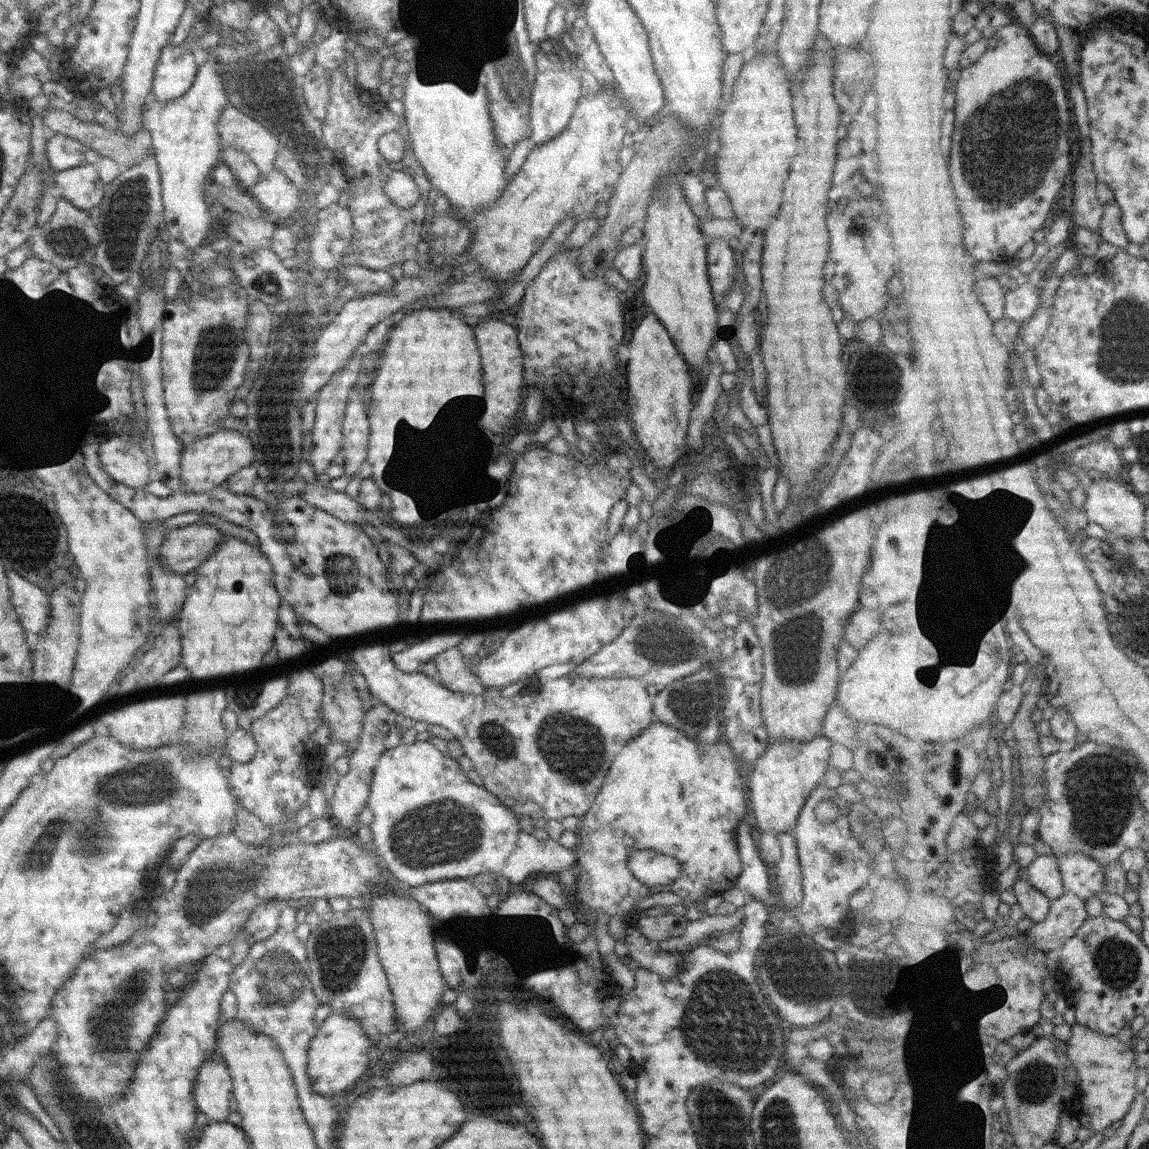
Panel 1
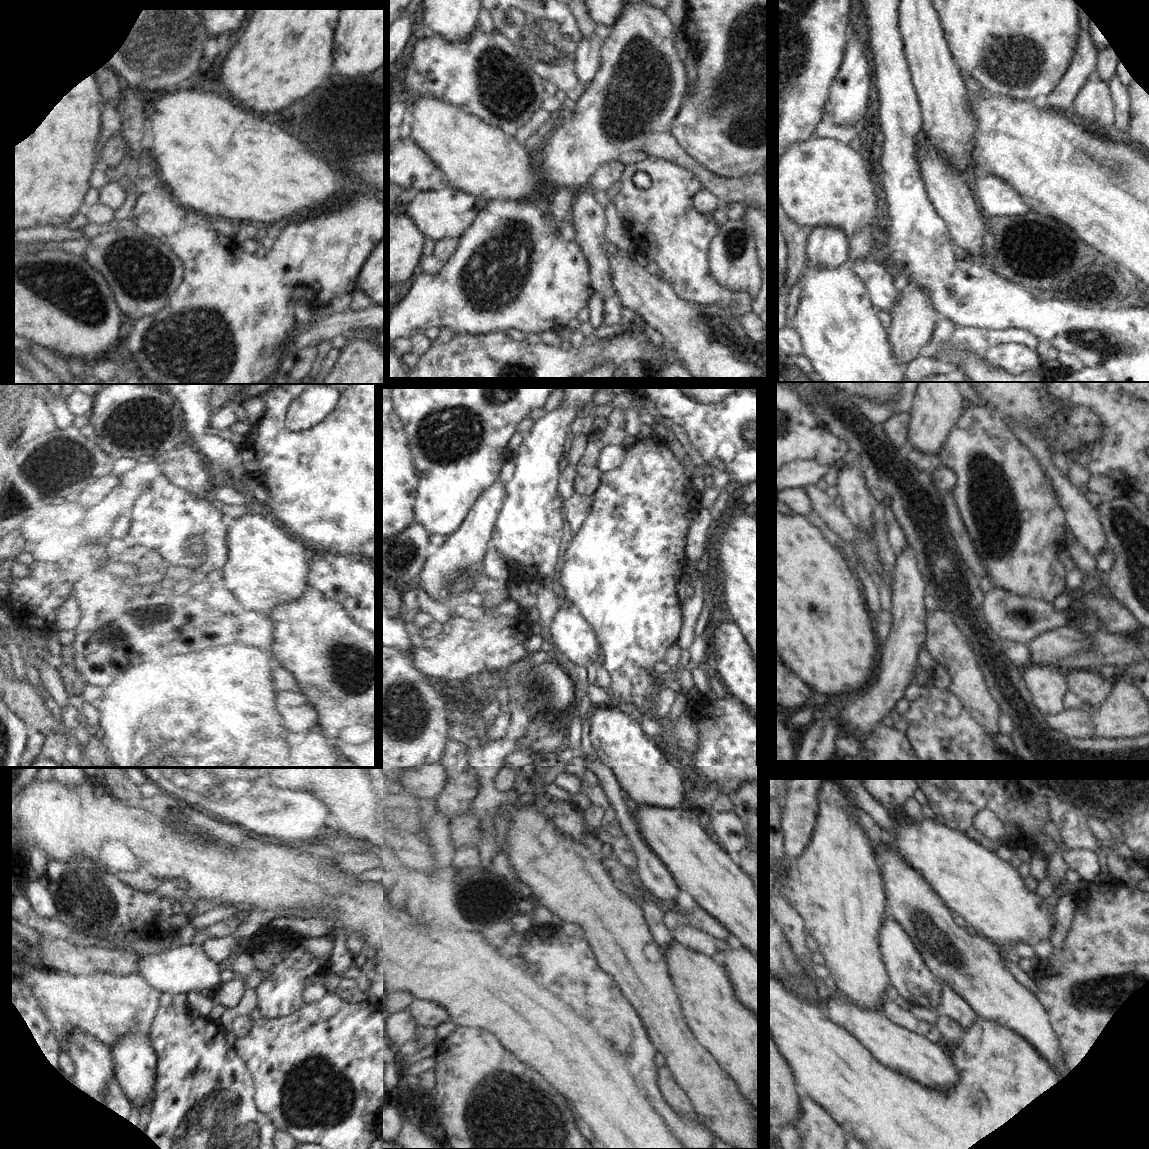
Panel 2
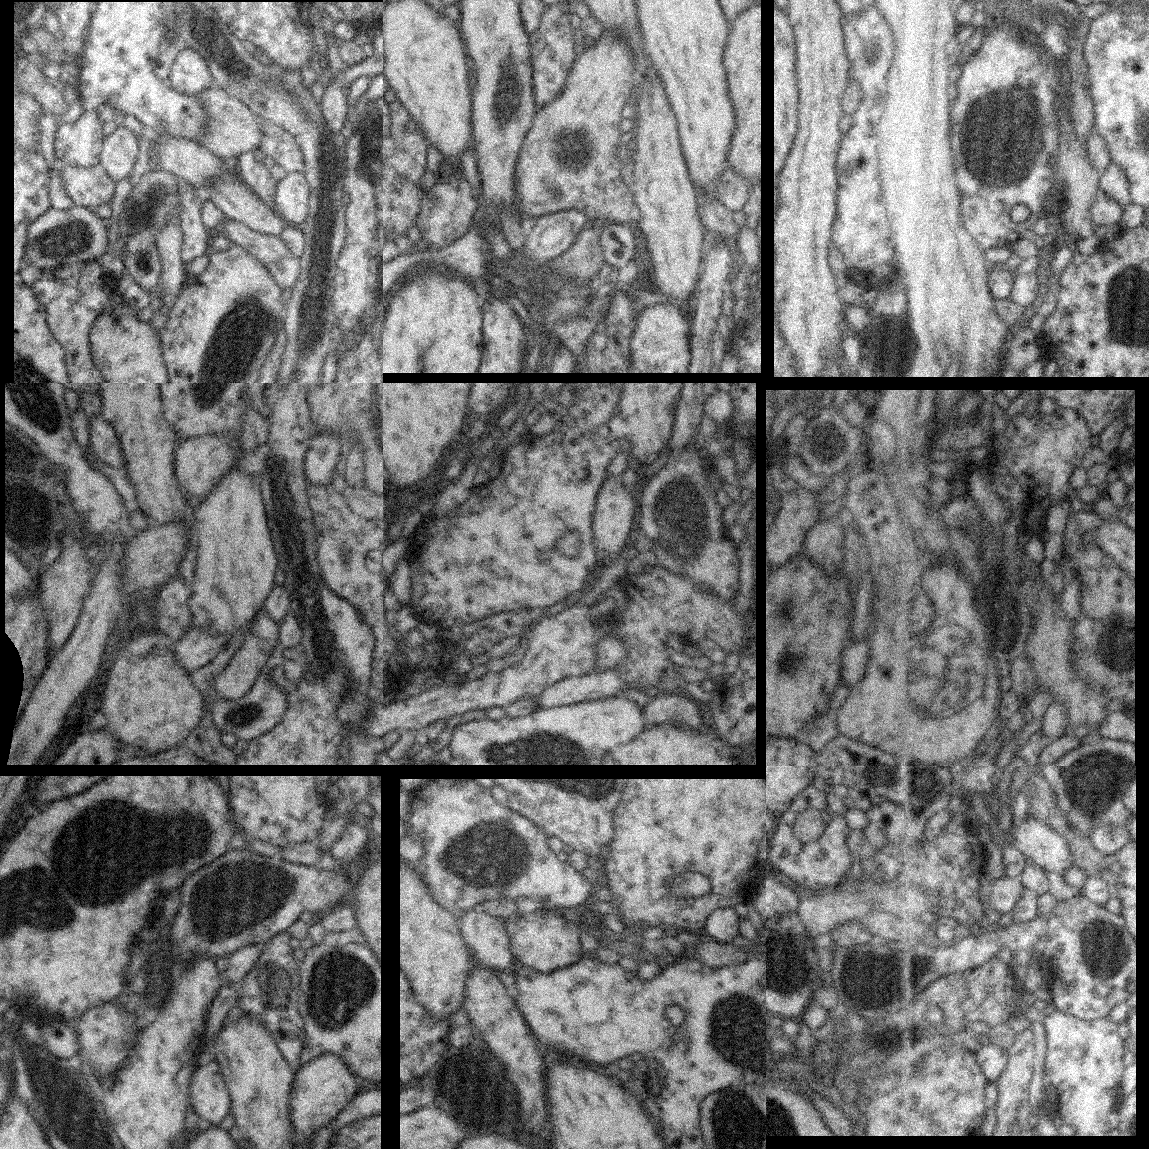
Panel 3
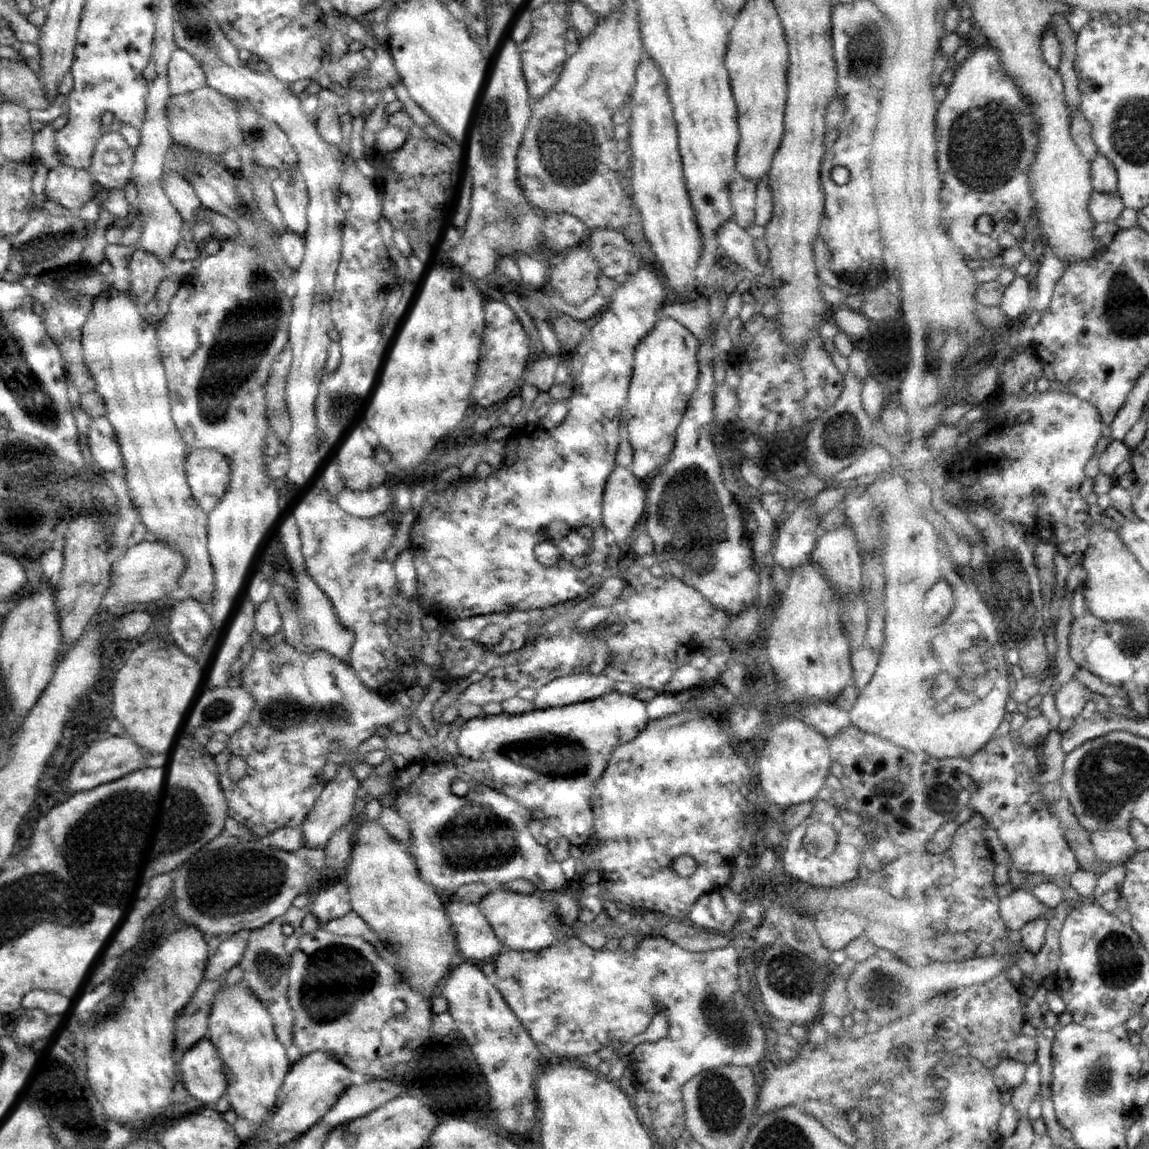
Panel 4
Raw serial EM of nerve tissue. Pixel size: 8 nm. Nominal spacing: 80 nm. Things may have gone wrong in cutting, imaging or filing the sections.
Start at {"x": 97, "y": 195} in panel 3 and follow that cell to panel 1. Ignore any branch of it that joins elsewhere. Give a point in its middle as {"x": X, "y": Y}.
{"x": 82, "y": 186}

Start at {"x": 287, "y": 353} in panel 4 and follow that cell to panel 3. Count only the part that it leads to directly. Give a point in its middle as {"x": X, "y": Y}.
{"x": 268, "y": 380}

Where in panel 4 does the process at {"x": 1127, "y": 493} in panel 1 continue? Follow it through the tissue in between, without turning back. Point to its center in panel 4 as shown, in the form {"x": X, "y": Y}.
{"x": 1143, "y": 538}

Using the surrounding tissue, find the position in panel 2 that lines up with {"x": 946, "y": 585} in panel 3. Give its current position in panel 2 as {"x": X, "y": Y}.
{"x": 284, "y": 816}

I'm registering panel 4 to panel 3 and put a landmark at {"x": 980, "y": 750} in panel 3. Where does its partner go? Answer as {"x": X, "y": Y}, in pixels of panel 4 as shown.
{"x": 993, "y": 742}

